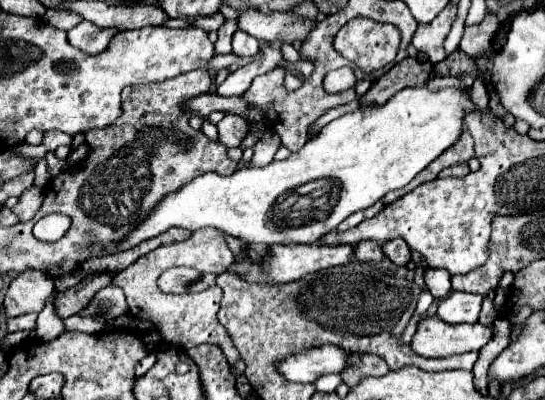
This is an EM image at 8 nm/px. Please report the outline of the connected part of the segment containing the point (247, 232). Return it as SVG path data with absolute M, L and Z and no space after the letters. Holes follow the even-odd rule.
M427 87L403 89L385 105L359 105L353 113L333 119L317 137L309 139L301 151L291 153L283 161L271 161L267 167L243 167L229 177L209 173L193 179L183 189L167 195L159 203L159 209L143 221L143 227L123 239L123 245L119 245L117 251L135 247L169 227L191 231L213 227L251 245L315 243L337 229L351 213L371 207L393 189L405 187L431 161L453 147L467 127L465 117L469 113L479 115L487 129L499 121L491 107L479 109L471 101L469 89L463 91L457 87L441 91L431 91ZM323 177L337 179L339 183L339 197L333 199L335 203L329 205L325 217L309 217L307 211L299 211L297 203L283 203L285 197L291 197L303 183Z

